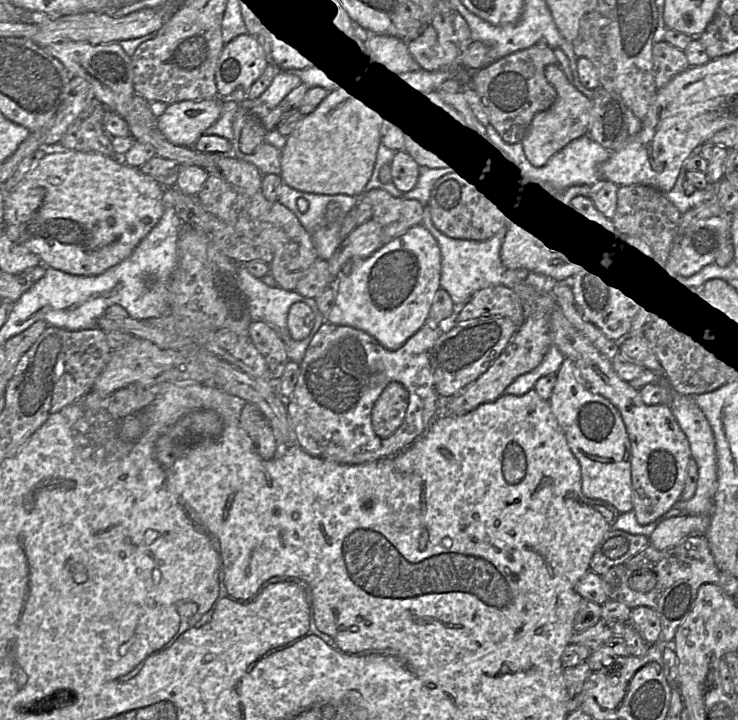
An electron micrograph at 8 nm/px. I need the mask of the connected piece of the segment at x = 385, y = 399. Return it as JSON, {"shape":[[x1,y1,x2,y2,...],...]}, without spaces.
{"shape":[[390,382,373,404,372,426,380,438,388,438,402,424,409,403,409,393,399,382]]}

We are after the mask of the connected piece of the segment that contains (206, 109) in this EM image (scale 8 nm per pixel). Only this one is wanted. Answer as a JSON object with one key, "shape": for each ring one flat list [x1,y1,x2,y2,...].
{"shape":[[222,100,181,101,169,104,157,118,157,127,165,138,180,146,193,146,221,114]]}

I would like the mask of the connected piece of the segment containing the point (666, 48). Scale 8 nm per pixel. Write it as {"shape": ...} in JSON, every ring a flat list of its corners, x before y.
{"shape":[[663,41,653,44,652,48,654,82,657,89,667,84,675,75,690,65,683,50]]}

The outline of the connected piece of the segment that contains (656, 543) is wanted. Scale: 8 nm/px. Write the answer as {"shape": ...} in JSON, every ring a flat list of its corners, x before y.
{"shape":[[681,515,666,519,651,533,649,545,657,550,673,547,689,536,705,535,710,515]]}

